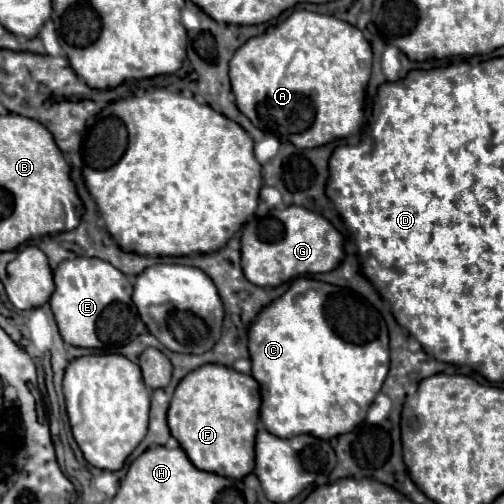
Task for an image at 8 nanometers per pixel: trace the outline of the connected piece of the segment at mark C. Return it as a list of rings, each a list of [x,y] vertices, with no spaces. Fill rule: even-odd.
[[[297,278],[293,282],[293,286],[281,298],[277,298],[269,306],[265,306],[265,312],[261,312],[261,316],[257,316],[257,320],[251,324],[251,328],[249,328],[249,354],[251,354],[251,364],[253,364],[253,378],[261,386],[261,398],[263,398],[261,422],[263,422],[263,426],[279,438],[293,438],[299,434],[311,434],[311,436],[317,436],[321,440],[329,440],[329,438],[353,432],[365,420],[367,408],[371,406],[377,392],[381,390],[381,384],[383,384],[387,370],[389,370],[389,336],[387,336],[387,326],[385,326],[381,314],[363,296],[351,294],[345,288],[331,286],[327,282],[319,282],[313,278]]]

